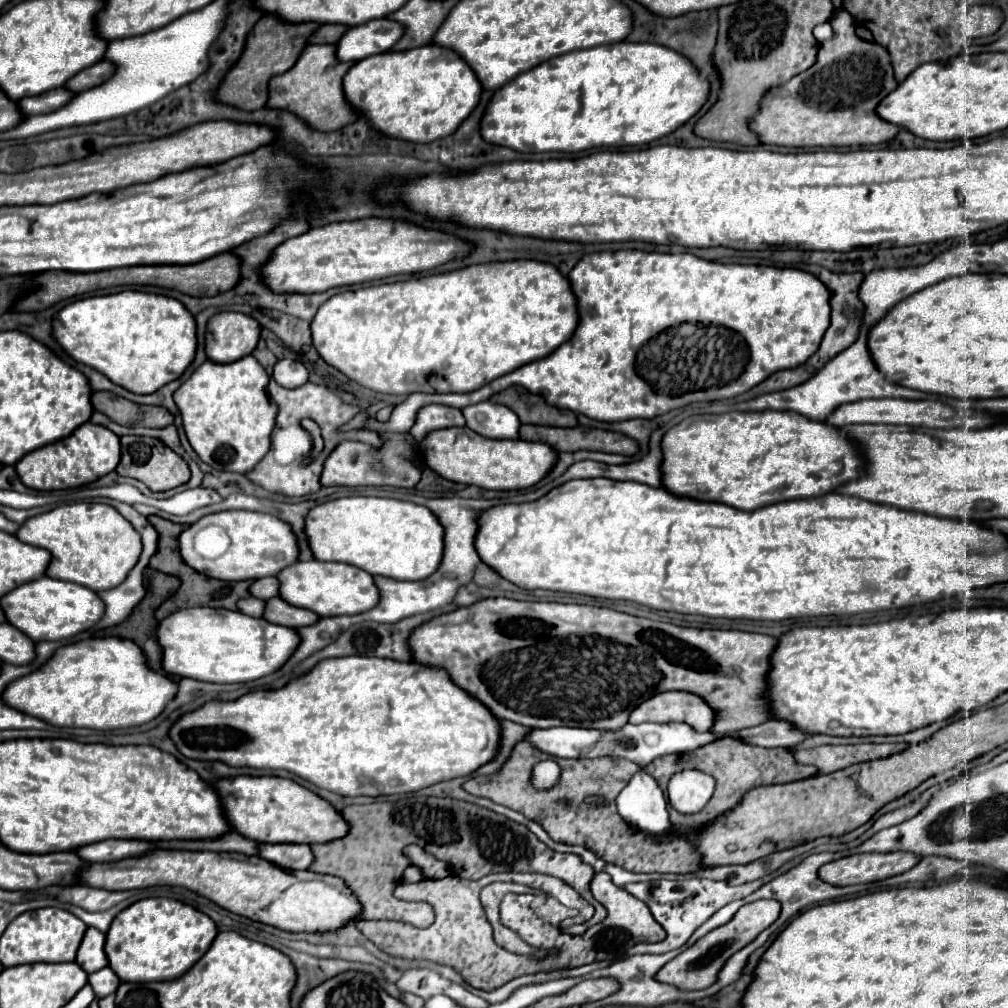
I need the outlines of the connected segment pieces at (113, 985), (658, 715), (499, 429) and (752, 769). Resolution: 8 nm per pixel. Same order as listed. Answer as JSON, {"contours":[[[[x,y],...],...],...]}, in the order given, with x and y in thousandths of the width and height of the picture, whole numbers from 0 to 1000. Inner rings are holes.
{"contours":[[[[102,960],[102,962],[88,966],[88,976],[90,976],[94,988],[108,988],[116,982],[120,972],[116,970],[116,966],[110,960]]],[[[656,687],[626,706],[626,718],[680,716],[691,726],[705,724],[709,710],[693,690],[682,687]]],[[[483,397],[463,403],[457,409],[463,417],[463,425],[481,435],[513,435],[513,425],[517,423],[517,419],[503,403]]],[[[713,732],[707,738],[701,738],[697,742],[688,744],[686,748],[664,748],[664,750],[656,750],[652,754],[648,754],[640,764],[652,774],[652,778],[656,782],[662,780],[664,772],[674,766],[674,764],[682,764],[682,762],[691,762],[699,768],[705,768],[711,774],[709,786],[705,790],[705,794],[697,800],[695,806],[686,808],[676,808],[672,804],[664,804],[666,808],[666,817],[668,821],[664,825],[686,825],[689,821],[695,821],[699,815],[711,812],[715,806],[723,806],[725,802],[729,802],[735,796],[735,788],[739,788],[743,782],[749,780],[757,780],[757,778],[779,778],[779,776],[789,776],[789,774],[799,774],[803,770],[809,770],[811,762],[807,760],[797,760],[791,758],[787,754],[785,744],[781,742],[755,742],[755,740],[747,740],[747,738],[737,738],[731,732]]]]}

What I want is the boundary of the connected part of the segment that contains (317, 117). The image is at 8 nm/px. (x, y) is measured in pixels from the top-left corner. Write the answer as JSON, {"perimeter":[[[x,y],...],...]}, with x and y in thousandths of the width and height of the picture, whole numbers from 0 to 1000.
{"perimeter":[[[318,44],[303,48],[295,58],[295,62],[291,63],[291,67],[267,79],[265,107],[287,109],[299,119],[303,119],[307,127],[316,131],[330,131],[352,121],[356,115],[344,103],[340,93],[340,75],[344,73],[346,65],[348,63],[344,62],[332,60],[332,46]]]}

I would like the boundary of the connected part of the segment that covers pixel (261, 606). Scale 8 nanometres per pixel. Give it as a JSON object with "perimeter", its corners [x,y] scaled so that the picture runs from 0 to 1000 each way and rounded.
{"perimeter":[[[247,591],[247,593],[239,593],[239,595],[235,597],[235,603],[237,603],[237,607],[241,607],[241,609],[245,609],[245,611],[259,613],[259,611],[261,611],[261,605],[263,605],[263,597]]]}

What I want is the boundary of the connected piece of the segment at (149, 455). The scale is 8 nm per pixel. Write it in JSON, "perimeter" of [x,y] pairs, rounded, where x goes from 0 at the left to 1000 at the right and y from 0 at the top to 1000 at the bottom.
{"perimeter":[[[120,433],[120,446],[122,446],[122,452],[120,452],[120,458],[116,462],[116,470],[118,472],[130,472],[134,476],[140,476],[152,488],[170,486],[168,482],[176,484],[176,482],[184,480],[188,476],[188,472],[189,472],[186,458],[178,450],[174,450],[168,442],[164,442],[160,437],[156,437],[156,435],[146,435],[146,433]]]}

